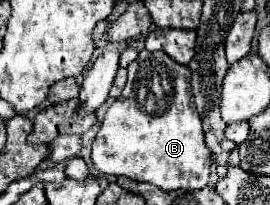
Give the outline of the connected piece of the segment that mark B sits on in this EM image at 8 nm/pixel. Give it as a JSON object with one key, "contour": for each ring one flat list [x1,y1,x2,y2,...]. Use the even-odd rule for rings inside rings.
{"contour":[[140,51,138,59,128,65,128,83,122,95,108,107,104,121,100,123,98,135,92,143,92,165,100,175,126,175,136,181,152,183,160,189,202,189,208,183,210,175,210,149,204,145,204,131,198,111,194,109,190,93,190,69,170,61,162,51],[154,95,154,103,148,103,146,97]]}

